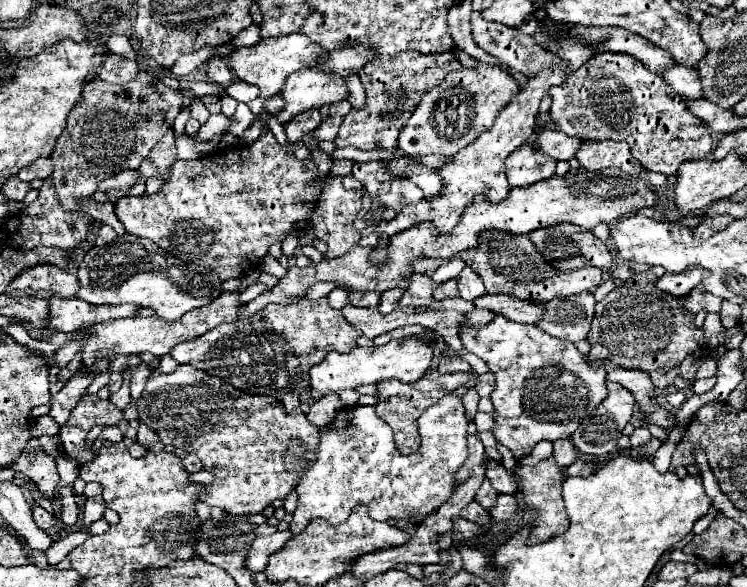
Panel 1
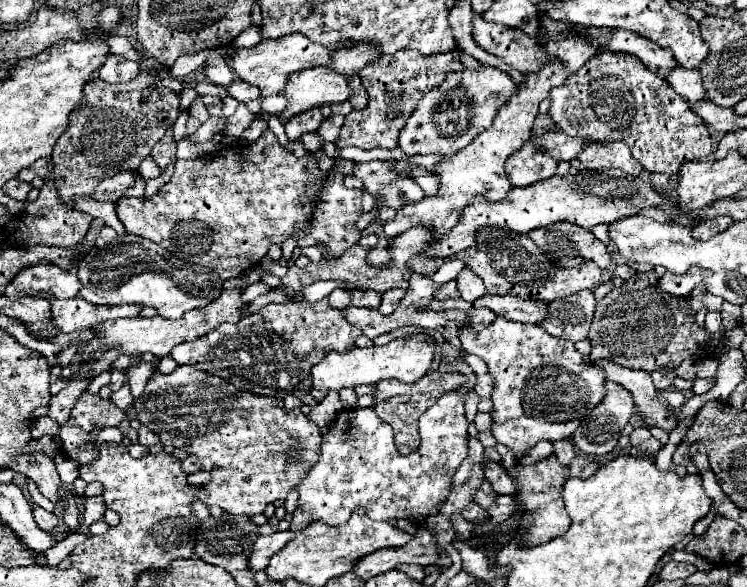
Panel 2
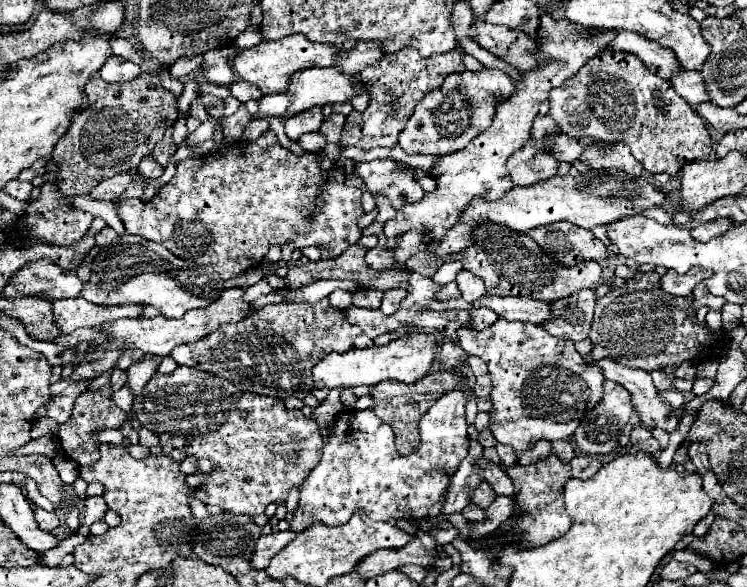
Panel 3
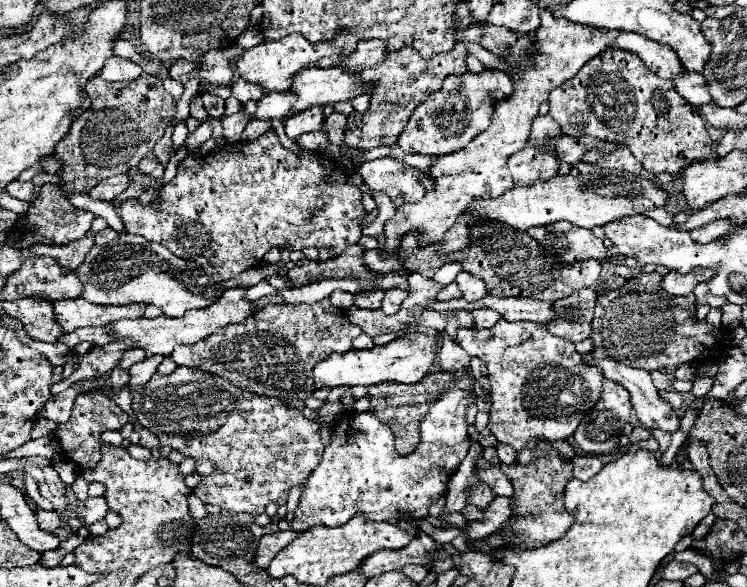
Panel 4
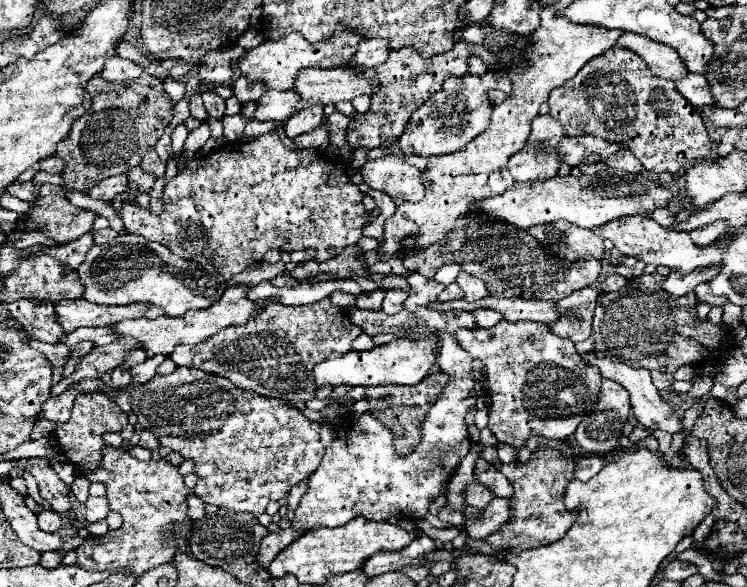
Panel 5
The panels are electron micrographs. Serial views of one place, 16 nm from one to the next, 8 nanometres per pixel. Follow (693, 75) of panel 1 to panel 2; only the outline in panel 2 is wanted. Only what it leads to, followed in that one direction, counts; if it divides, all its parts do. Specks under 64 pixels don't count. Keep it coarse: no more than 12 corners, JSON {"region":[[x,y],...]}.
{"region":[[676,66],[666,82],[688,102],[706,100],[698,70]]}

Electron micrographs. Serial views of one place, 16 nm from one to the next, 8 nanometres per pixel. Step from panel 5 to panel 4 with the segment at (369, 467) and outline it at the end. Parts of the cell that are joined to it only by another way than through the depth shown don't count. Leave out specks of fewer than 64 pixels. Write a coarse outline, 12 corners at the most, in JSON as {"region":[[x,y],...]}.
{"region":[[442,334],[458,382],[400,456],[372,410],[344,412],[290,522],[358,512],[416,522],[470,448],[470,356]]}

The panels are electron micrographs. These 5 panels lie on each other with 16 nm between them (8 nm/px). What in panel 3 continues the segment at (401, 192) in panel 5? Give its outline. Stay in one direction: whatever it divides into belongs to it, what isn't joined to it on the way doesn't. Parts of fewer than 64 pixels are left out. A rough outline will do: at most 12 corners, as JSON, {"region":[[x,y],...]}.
{"region":[[396,160],[354,166],[372,196],[392,208],[420,202],[424,190]]}

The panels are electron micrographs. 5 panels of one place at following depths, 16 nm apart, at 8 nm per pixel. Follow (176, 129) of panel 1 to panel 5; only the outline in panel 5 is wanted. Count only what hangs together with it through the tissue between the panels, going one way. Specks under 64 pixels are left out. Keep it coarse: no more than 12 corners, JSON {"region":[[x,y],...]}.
{"region":[[179,124],[172,133],[170,159],[185,143],[188,130]]}

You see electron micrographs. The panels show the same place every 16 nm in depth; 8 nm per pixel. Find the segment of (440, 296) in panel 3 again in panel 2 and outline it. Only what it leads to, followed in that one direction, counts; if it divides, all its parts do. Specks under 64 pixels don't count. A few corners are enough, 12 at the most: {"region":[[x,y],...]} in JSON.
{"region":[[456,280],[442,284],[436,292],[436,300],[458,298]]}

